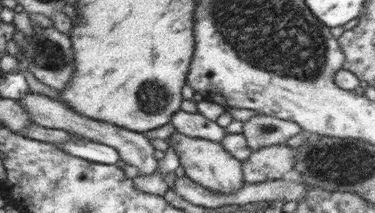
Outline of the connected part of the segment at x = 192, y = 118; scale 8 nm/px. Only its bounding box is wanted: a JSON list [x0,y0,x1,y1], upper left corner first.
[170,110,225,142]

